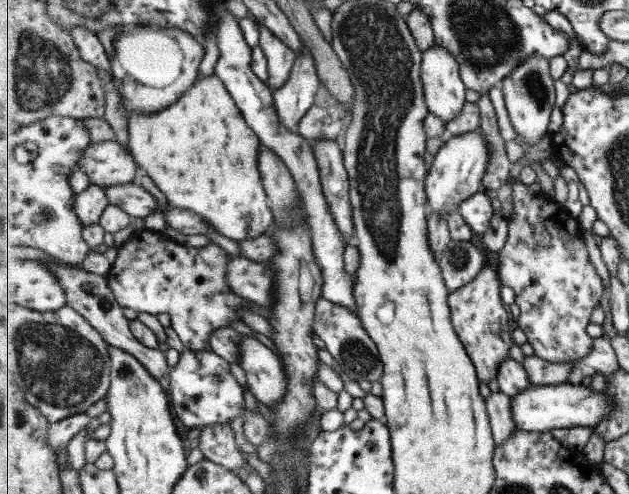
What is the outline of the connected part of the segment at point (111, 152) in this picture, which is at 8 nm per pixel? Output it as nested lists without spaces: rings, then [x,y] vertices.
[[[113,139],[89,145],[78,169],[88,173],[92,184],[110,186],[135,182],[139,165],[124,145]]]

